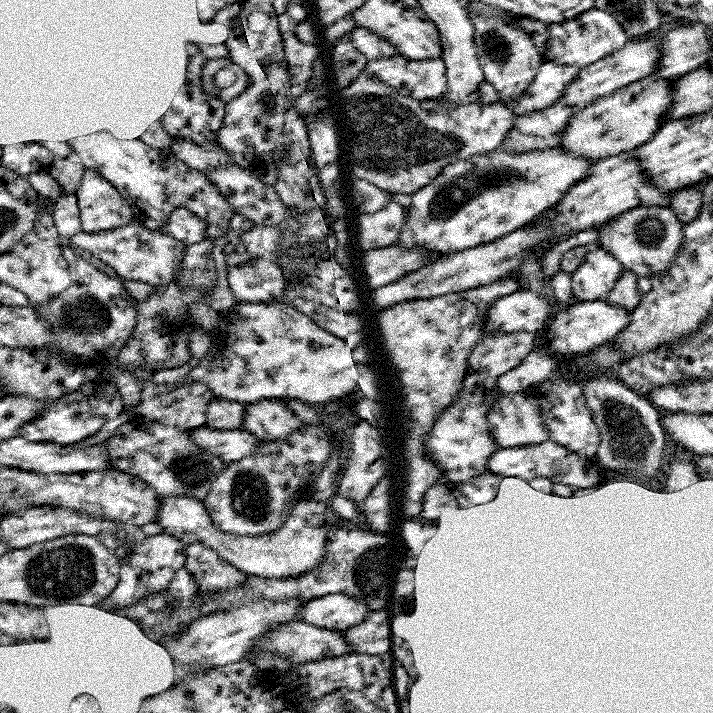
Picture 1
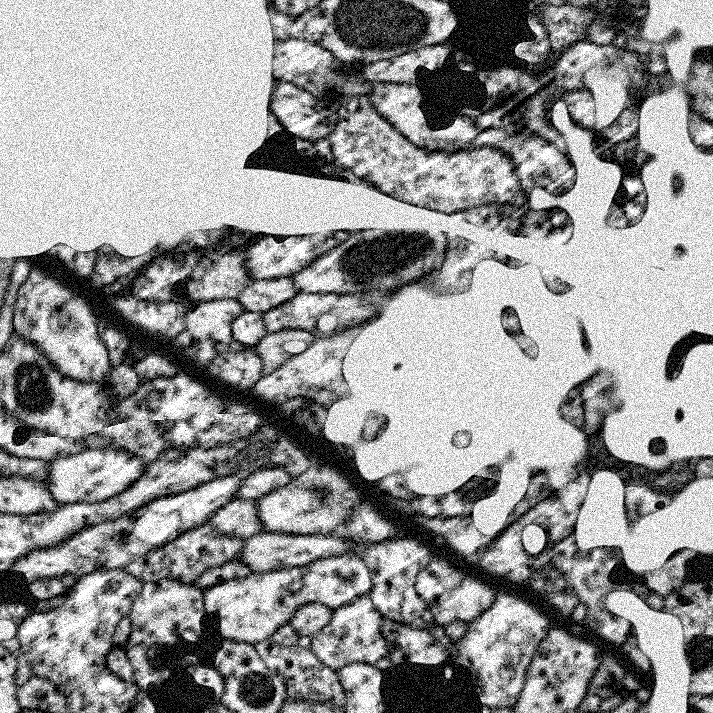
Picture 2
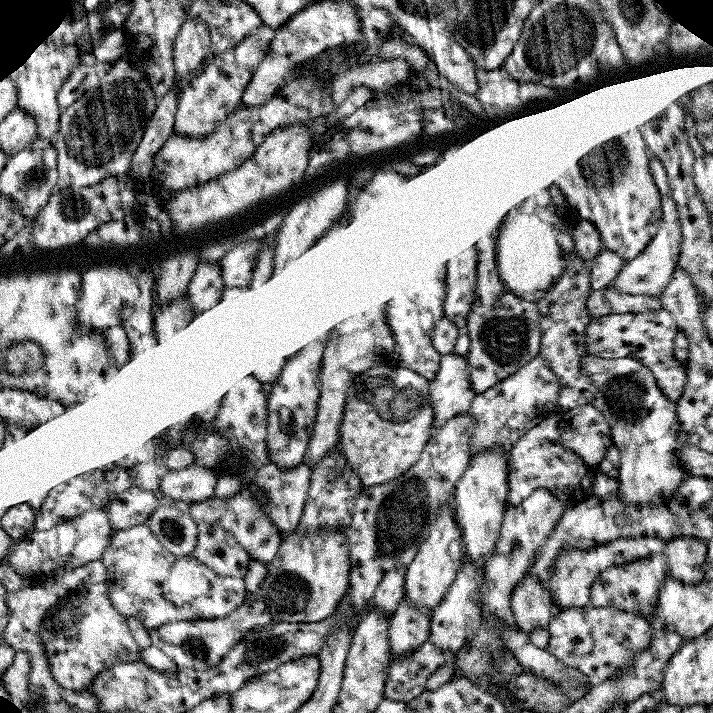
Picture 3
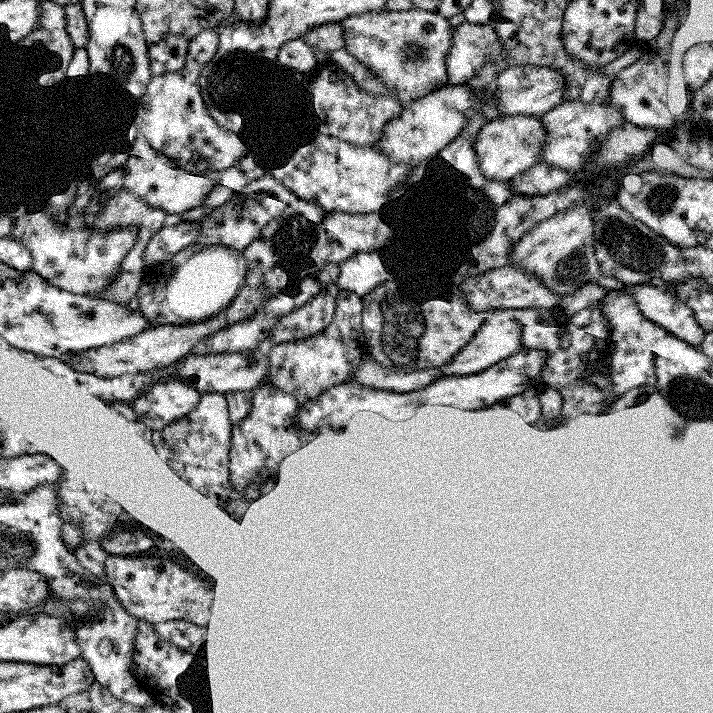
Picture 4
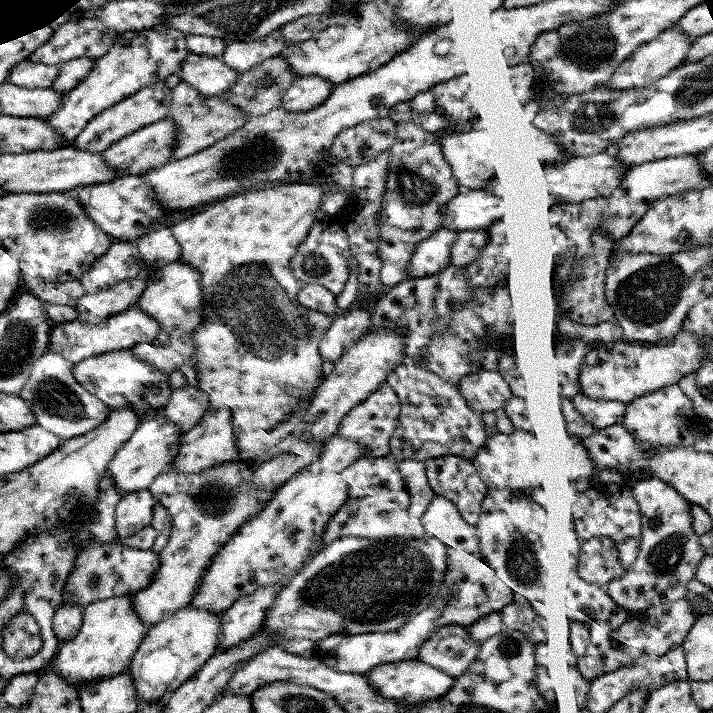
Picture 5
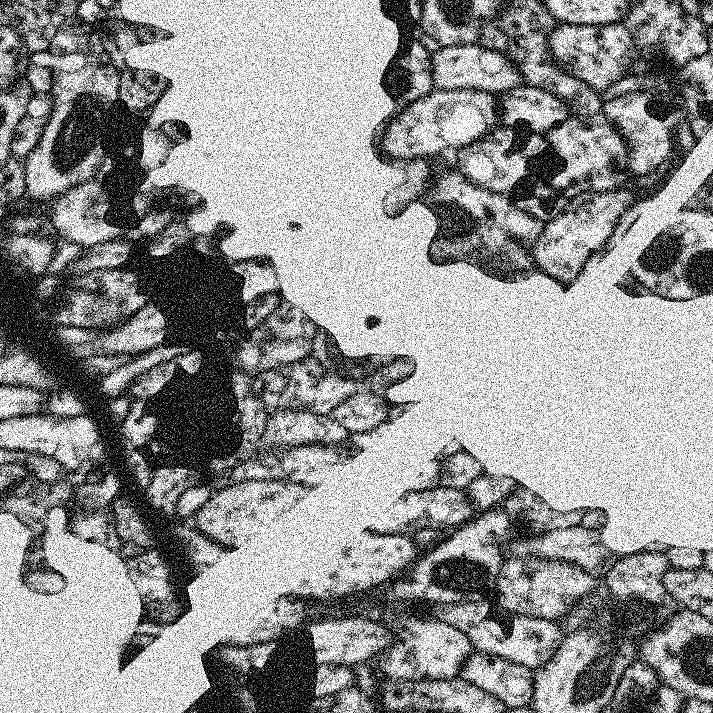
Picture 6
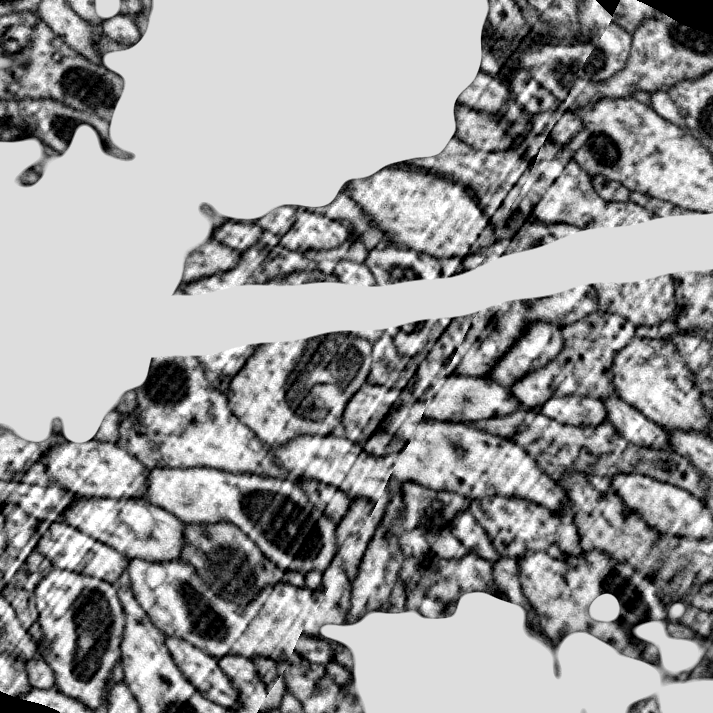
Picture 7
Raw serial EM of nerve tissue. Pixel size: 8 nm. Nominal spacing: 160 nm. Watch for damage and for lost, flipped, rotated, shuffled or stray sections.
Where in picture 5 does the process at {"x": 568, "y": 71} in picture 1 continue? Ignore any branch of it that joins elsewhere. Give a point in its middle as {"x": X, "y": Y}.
{"x": 494, "y": 711}

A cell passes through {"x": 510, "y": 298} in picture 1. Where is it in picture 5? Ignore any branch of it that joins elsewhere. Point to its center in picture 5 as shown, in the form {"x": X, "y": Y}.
{"x": 211, "y": 443}

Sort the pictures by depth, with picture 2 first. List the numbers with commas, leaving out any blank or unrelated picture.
2, 3, 4, 6, 7, 5, 1

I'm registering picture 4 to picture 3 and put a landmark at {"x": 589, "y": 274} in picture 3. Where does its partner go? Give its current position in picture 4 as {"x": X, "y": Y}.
{"x": 186, "y": 222}

